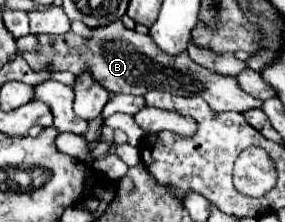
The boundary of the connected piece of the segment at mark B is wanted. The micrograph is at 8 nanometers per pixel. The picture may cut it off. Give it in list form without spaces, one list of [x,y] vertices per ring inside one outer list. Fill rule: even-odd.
[[[112,21],[104,27],[92,29],[92,37],[88,41],[70,31],[62,35],[38,37],[38,49],[34,53],[24,53],[24,59],[32,71],[70,71],[74,75],[90,71],[90,75],[112,93],[144,95],[146,91],[152,89],[164,89],[176,95],[188,97],[198,95],[216,113],[220,111],[242,113],[262,105],[260,99],[242,91],[234,77],[222,77],[218,73],[208,71],[206,67],[194,63],[188,53],[182,53],[180,57],[168,57],[168,53],[160,53],[150,35],[140,35],[134,29],[126,29],[122,21]]]

